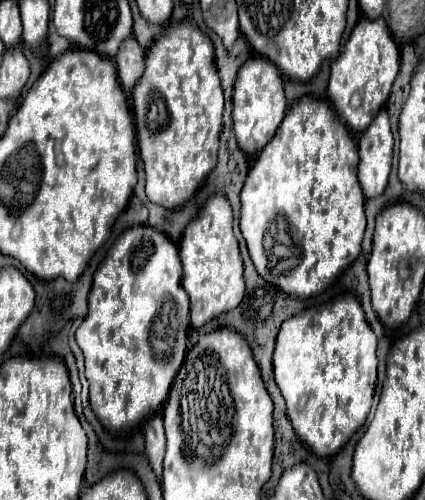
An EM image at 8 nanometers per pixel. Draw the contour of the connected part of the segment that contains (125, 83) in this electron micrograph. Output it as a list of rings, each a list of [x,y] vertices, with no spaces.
[[[128,37],[116,55],[116,69],[118,79],[124,89],[132,89],[134,83],[140,79],[144,67],[144,49],[138,45],[134,37]]]

